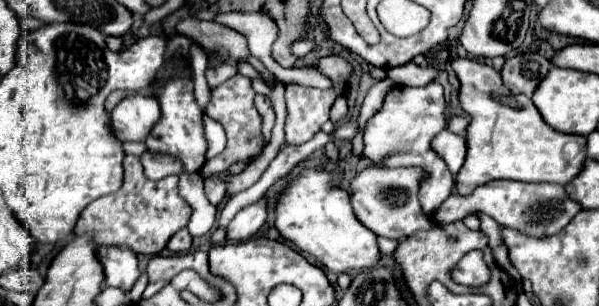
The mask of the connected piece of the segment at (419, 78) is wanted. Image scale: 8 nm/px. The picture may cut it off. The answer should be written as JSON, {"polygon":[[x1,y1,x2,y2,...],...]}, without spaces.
{"polygon":[[413,63,387,69,387,75,397,85,427,85,437,77,437,73,439,73,437,67,419,67]]}

